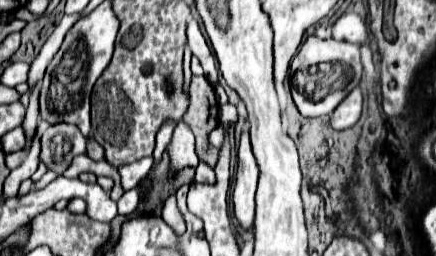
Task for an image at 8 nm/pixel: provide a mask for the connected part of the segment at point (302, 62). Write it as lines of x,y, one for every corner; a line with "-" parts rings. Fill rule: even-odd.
310,35
298,49
298,55
292,59
292,91
296,91
296,105
304,117
322,117
332,115
332,111
344,101
344,97
352,91
352,83
360,81
362,65
360,65
360,47
334,41
334,39
318,39

